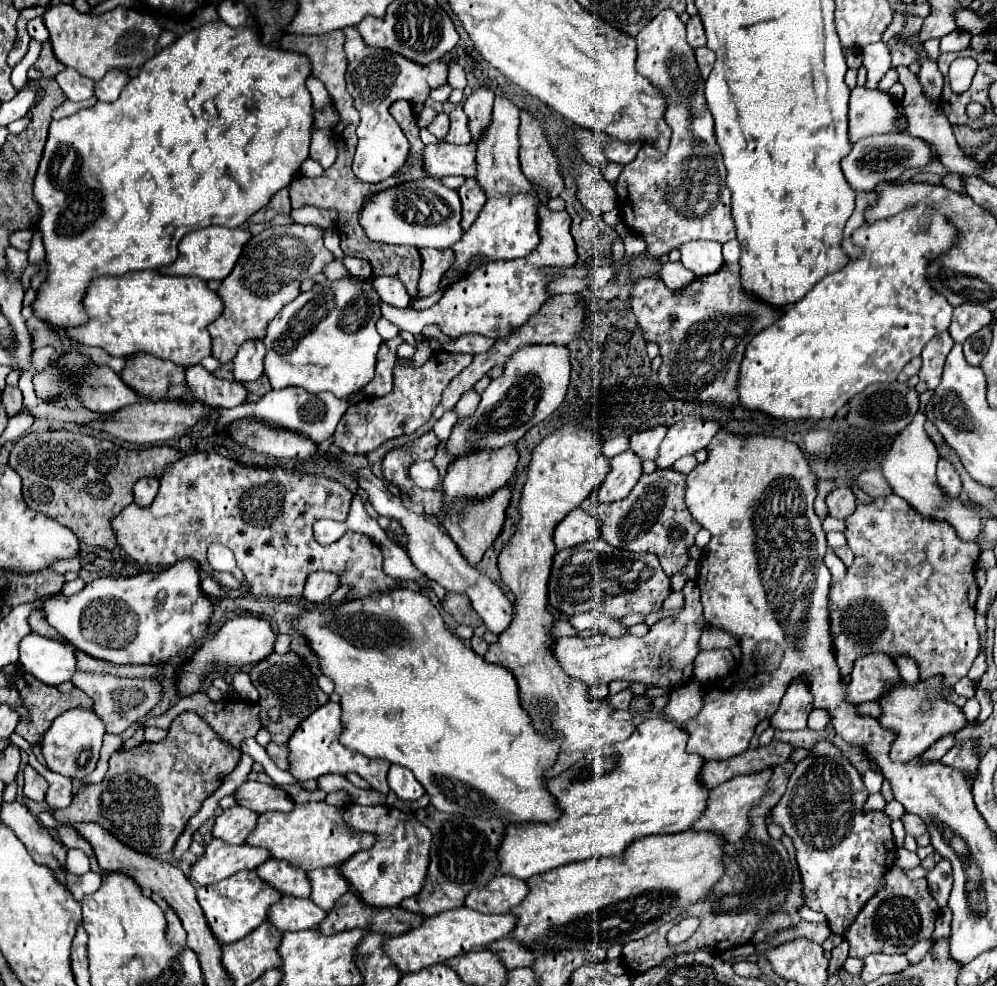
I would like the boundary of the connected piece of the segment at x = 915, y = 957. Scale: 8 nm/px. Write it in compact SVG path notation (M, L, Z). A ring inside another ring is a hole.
M925 938L925 940L919 940L913 948L909 948L909 952L905 954L907 958L909 958L909 962L911 964L917 964L929 950L931 950L931 946L933 946L933 940L931 938Z

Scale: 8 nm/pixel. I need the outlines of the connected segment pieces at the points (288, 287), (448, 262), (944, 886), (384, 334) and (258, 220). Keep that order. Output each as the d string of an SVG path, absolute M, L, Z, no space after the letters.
M289 224L265 228L261 234L253 236L245 248L241 258L237 260L233 272L223 280L217 294L221 296L225 310L223 314L207 326L213 338L213 356L229 362L237 354L237 348L255 338L265 336L265 326L281 312L285 304L295 300L301 294L301 282L321 274L329 260L335 256L323 244L323 232L313 224Z
M421 248L421 258L423 258L423 274L419 280L419 294L421 296L429 296L437 290L437 282L441 278L443 272L447 272L453 266L453 250L445 248L445 250L433 250L433 248Z
M941 860L929 874L927 874L927 882L929 882L929 890L933 894L933 898L937 900L937 904L943 908L947 906L947 898L951 892L951 864L949 860Z
M381 318L381 320L377 322L377 332L381 334L381 338L383 338L383 340L389 340L389 338L395 338L395 336L399 334L399 328L397 328L397 326L393 326L389 320Z
M285 186L281 192L277 192L273 196L273 200L261 208L261 212L257 212L249 222L251 224L265 224L271 222L275 216L279 214L289 214L291 212L291 204L289 204L289 186Z

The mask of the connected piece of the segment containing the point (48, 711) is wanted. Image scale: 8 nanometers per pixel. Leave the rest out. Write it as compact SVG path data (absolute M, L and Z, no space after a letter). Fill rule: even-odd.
M13 664L13 666L5 666L1 668L1 672L7 676L7 678L13 678L17 682L17 690L19 690L19 698L21 698L21 704L27 708L29 712L29 720L21 720L19 726L15 728L15 732L19 736L23 736L31 746L39 746L41 744L41 736L45 730L49 730L51 722L61 716L63 712L67 712L69 708L75 708L75 706L91 706L91 700L85 692L81 692L79 688L73 688L69 694L61 694L57 688L53 686L47 686L47 684L41 684L37 682L33 676L29 676L21 664Z

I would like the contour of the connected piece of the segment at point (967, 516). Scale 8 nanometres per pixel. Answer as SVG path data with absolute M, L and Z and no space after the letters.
M917 414L913 418L913 422L905 428L905 432L901 432L901 436L893 438L889 450L883 456L881 472L883 472L885 480L889 482L889 486L893 488L893 492L897 496L905 498L923 516L933 516L933 518L939 518L939 520L947 520L949 524L953 524L953 528L957 530L957 534L963 540L977 540L979 534L981 534L981 522L979 522L977 512L973 508L965 508L959 498L957 500L945 498L941 488L937 486L935 466L937 466L937 460L939 460L939 452L937 452L935 444L929 440L929 436L925 434L923 424L925 424L925 414Z

